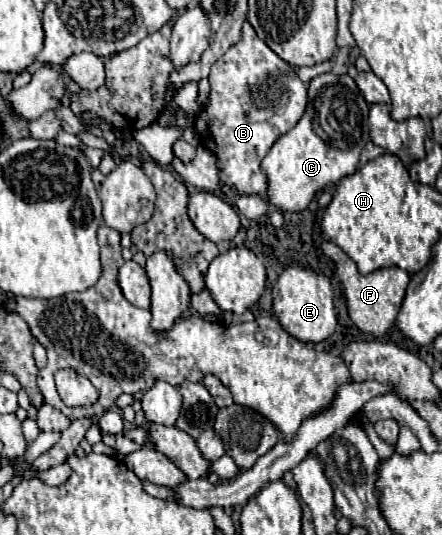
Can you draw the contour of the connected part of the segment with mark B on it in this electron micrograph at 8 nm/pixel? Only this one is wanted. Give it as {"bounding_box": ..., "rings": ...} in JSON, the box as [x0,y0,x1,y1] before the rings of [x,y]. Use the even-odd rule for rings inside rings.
{"bounding_box":[195,23,307,197],"rings":[[[249,23],[243,25],[241,43],[231,47],[221,59],[215,61],[209,73],[209,83],[209,105],[195,119],[199,139],[201,129],[207,129],[207,145],[221,163],[219,179],[227,187],[241,195],[257,193],[263,197],[267,191],[267,179],[261,173],[259,163],[273,147],[273,143],[291,131],[301,119],[307,105],[307,85],[297,77],[295,67],[279,59],[265,45],[265,41],[257,37]],[[253,89],[263,89],[263,103],[253,99]]]}

